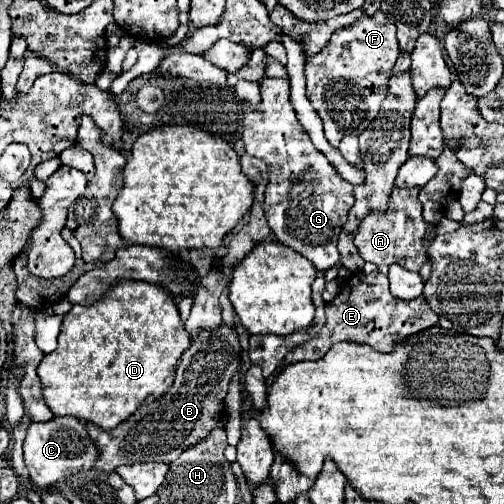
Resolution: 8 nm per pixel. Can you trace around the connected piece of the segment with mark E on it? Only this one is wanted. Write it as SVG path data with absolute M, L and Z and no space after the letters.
M355 272L341 286L341 292L331 302L325 304L325 314L327 314L327 320L323 328L311 340L293 348L283 360L285 366L301 362L301 360L319 360L329 352L331 344L337 344L337 342L369 344L371 348L379 352L391 352L395 350L397 344L405 342L409 336L421 330L427 330L439 322L437 314L431 310L431 306L427 304L423 296L413 298L413 300L395 298L389 292L387 276L383 276L381 272L371 272L371 274Z

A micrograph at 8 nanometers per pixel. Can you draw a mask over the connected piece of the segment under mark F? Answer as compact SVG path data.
M377 10L371 18L361 16L357 22L333 32L327 46L305 66L307 98L323 120L325 138L333 148L347 134L359 136L379 112L381 100L387 96L391 68L399 56L395 24Z

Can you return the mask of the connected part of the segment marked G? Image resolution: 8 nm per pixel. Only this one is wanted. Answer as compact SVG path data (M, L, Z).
M263 78L259 88L261 88L261 104L257 108L245 106L243 110L243 142L245 142L245 152L249 156L261 158L269 170L269 184L263 202L267 224L281 244L309 258L317 270L321 272L329 270L339 262L337 238L343 224L347 222L345 212L349 212L351 206L355 204L353 186L339 176L339 172L327 162L327 158L319 150L315 150L307 132L299 124L289 100L289 82L283 78Z

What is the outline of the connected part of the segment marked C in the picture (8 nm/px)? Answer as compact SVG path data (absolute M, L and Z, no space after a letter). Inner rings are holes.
M55 416L49 422L31 422L23 442L25 466L31 482L39 488L47 488L65 476L65 470L91 470L99 458L95 442L89 438L85 424L73 416Z

